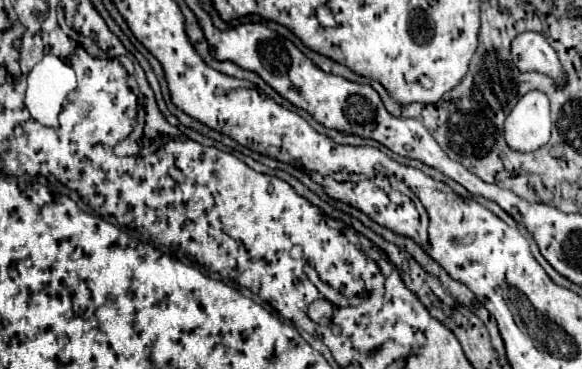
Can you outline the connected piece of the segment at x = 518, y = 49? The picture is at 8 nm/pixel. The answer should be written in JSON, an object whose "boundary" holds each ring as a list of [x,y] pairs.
{"boundary":[[[523,32],[511,43],[511,58],[521,72],[543,72],[551,74],[551,78],[561,78],[563,68],[559,66],[559,58],[547,38],[539,32]]]}

